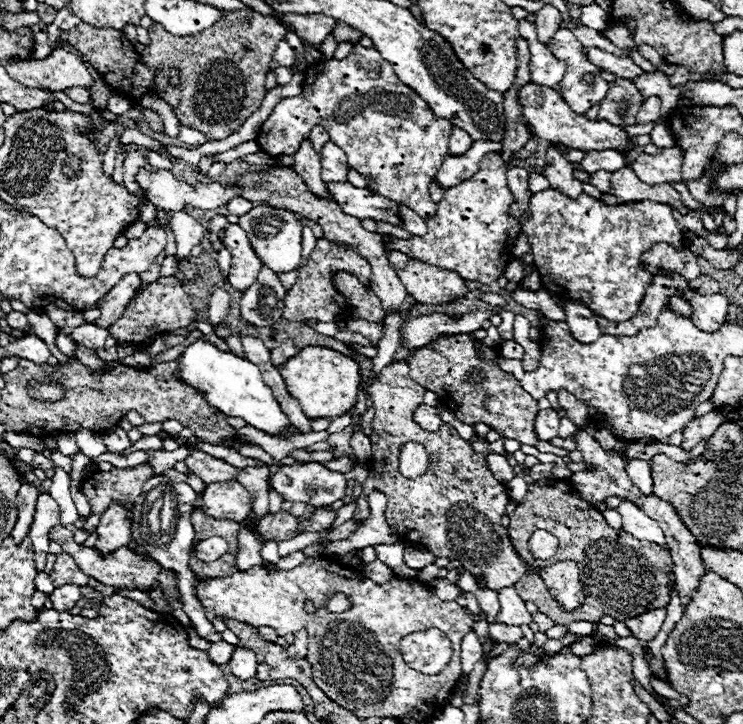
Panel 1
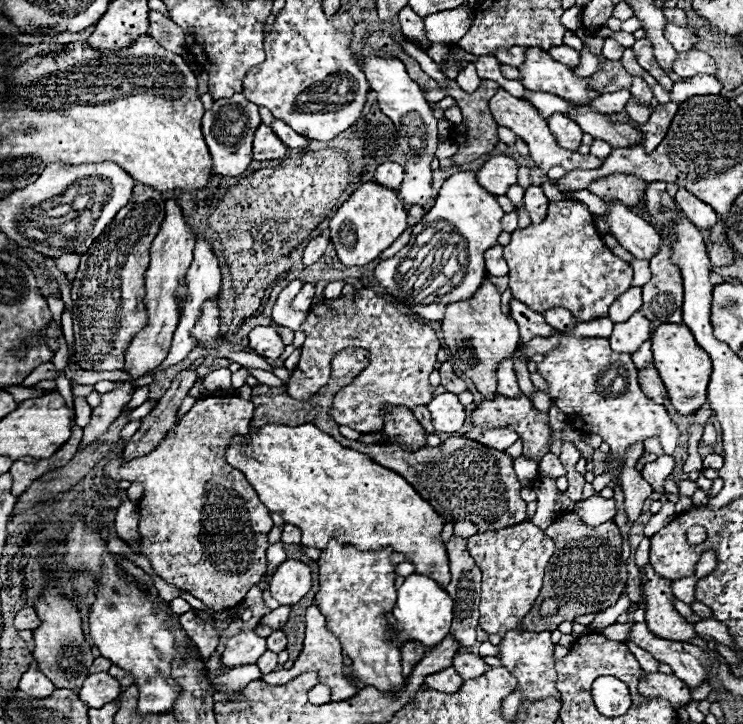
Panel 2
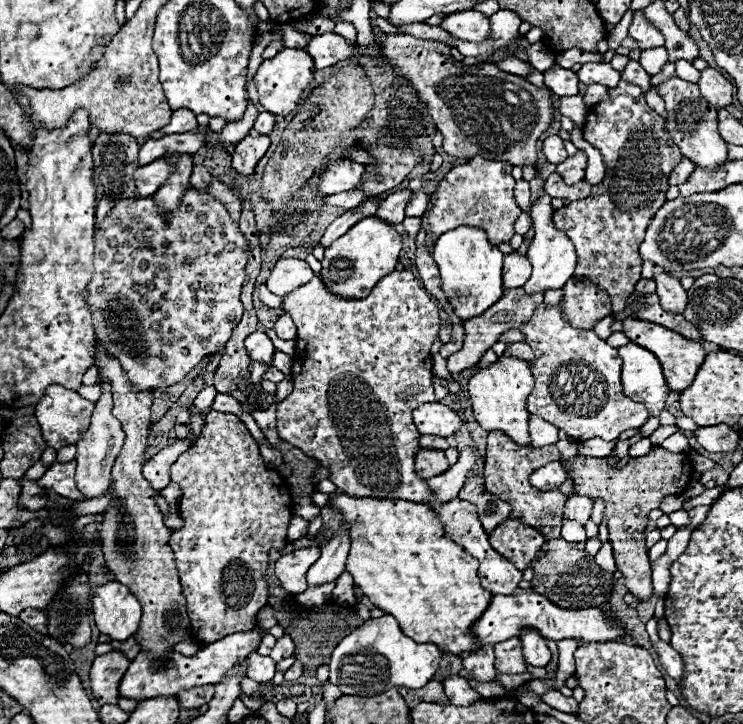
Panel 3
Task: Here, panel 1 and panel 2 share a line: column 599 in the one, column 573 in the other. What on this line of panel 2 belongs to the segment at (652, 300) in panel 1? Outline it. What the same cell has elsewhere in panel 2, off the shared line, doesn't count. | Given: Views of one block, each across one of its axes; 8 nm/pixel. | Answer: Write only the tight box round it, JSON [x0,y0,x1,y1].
[544,308,576,330]

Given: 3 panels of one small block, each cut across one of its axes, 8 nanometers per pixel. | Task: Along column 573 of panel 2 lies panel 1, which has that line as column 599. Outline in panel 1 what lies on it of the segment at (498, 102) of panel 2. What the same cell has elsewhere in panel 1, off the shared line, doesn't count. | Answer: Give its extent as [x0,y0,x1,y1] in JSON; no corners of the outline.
[580,150,624,174]

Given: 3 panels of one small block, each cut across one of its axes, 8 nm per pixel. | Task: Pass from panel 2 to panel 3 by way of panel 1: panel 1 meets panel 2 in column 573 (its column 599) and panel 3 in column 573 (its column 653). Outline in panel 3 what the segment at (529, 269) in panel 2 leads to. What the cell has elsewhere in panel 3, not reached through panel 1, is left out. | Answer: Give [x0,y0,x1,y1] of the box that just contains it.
[552,82,682,314]

